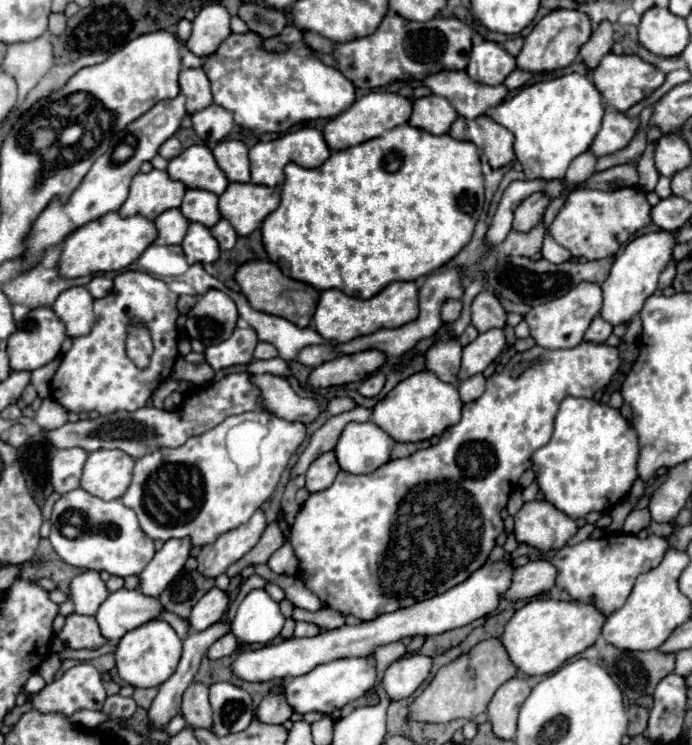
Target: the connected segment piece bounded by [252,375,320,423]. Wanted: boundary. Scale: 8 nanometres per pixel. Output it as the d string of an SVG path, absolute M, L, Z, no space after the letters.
M252 375L252 383L262 391L266 409L286 421L312 423L320 415L320 401L300 397L286 379L274 375Z

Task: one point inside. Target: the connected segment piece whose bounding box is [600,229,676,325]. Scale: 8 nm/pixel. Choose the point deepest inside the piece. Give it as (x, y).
(634, 277)

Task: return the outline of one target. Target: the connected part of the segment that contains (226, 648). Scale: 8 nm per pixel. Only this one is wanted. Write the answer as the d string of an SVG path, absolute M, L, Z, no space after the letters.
M226 633L224 637L220 637L210 649L208 649L208 657L210 659L220 659L220 657L228 657L238 649L238 639L232 633Z

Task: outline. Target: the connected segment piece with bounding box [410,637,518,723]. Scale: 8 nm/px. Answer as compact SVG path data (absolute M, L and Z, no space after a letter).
M488 639L478 645L474 645L468 653L456 657L448 665L440 667L430 685L422 691L420 697L412 703L410 719L416 721L428 721L428 723L446 723L452 719L474 719L476 715L484 713L492 695L496 689L512 679L518 673L516 665L508 659L508 653L504 651L502 641Z

